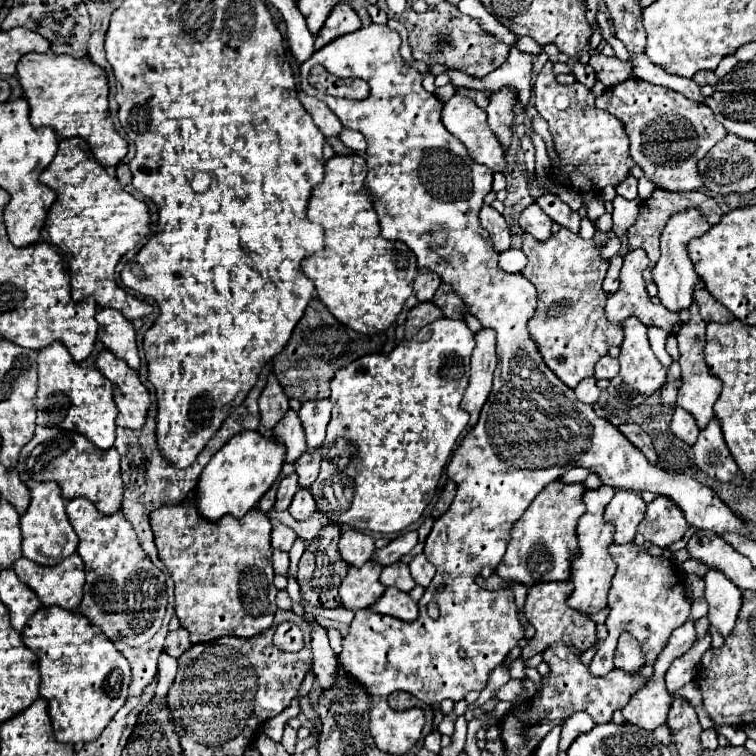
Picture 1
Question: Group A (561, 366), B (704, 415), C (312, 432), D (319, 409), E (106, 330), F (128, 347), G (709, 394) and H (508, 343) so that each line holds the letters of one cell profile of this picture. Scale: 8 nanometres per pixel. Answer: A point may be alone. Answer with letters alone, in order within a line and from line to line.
A
B G
C D
E F
H

